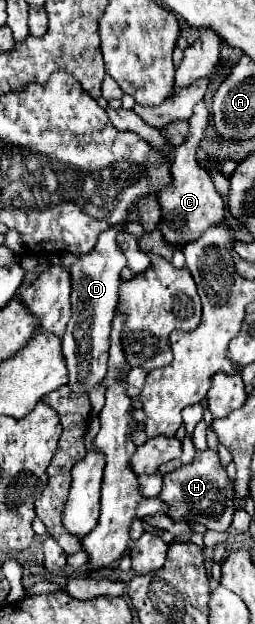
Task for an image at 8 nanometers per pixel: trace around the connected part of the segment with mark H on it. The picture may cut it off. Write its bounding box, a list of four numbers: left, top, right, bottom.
[159,451,235,531]

